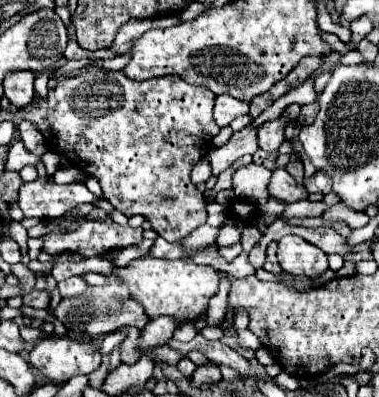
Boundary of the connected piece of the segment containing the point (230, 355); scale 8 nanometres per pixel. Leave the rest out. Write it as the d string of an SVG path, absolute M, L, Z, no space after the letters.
M200 333L192 341L188 341L188 343L180 343L176 339L170 339L168 345L172 349L176 349L182 357L186 357L190 351L196 349L196 351L204 353L216 365L228 365L234 371L244 373L244 375L250 375L252 373L252 365L250 365L250 361L244 355L240 355L236 349L224 345L222 341L210 341L204 335L200 335Z

